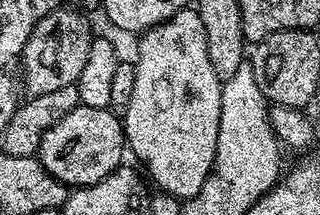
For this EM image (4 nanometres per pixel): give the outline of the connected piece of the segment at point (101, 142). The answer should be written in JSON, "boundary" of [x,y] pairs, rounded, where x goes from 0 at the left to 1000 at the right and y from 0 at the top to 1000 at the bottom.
{"boundary":[[[250,484],[225,521],[213,521],[213,540],[200,540],[175,577],[163,577],[163,595],[150,595],[150,614],[138,614],[113,730],[138,763],[138,781],[153,809],[175,819],[175,837],[188,837],[209,874],[241,874],[284,865],[334,828],[353,791],[384,767],[381,712],[391,721],[397,698],[388,567],[372,535],[341,502],[316,512]]]}

